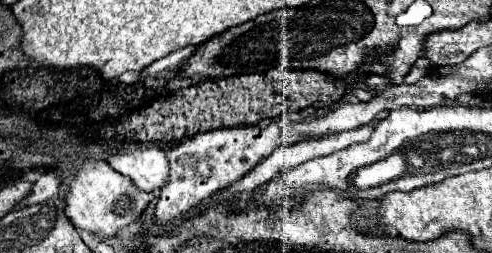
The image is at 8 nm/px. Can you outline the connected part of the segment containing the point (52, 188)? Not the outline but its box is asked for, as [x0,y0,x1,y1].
[19,170,63,206]

